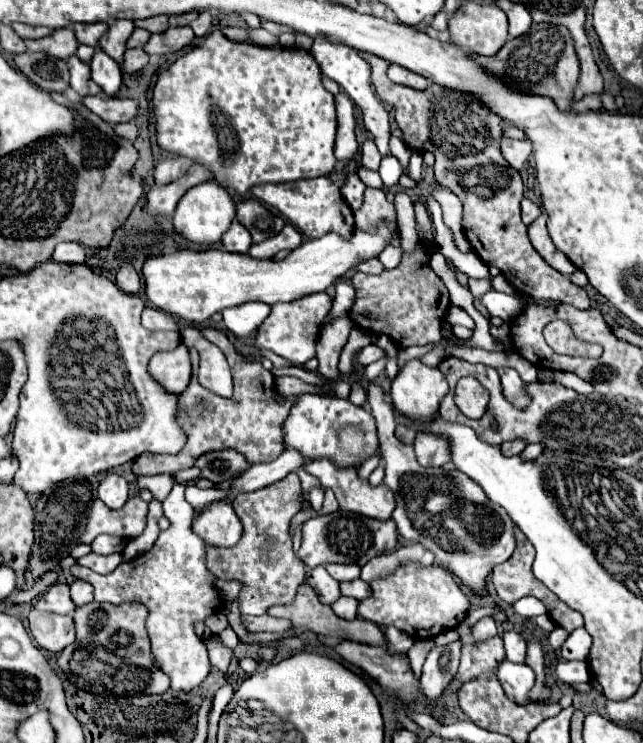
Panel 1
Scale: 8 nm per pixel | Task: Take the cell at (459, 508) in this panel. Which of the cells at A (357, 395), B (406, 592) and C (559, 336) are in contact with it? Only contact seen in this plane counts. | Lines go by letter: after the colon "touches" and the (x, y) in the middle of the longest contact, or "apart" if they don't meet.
A: touches (365, 396)
B: touches (453, 576)
C: apart

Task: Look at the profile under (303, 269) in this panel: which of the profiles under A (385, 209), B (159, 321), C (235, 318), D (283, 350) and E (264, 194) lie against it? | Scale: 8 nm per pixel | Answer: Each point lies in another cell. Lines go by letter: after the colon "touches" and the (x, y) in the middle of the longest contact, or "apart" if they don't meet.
A: touches (377, 227)
B: touches (163, 310)
C: touches (246, 302)
D: touches (298, 298)
E: touches (335, 233)

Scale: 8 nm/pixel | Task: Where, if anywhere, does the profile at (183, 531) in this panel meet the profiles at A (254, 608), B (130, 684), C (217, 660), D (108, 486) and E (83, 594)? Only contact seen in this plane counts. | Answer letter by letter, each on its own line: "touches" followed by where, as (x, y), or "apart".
A: touches (207, 565)
B: touches (145, 622)
C: touches (207, 653)
D: apart
E: touches (88, 583)

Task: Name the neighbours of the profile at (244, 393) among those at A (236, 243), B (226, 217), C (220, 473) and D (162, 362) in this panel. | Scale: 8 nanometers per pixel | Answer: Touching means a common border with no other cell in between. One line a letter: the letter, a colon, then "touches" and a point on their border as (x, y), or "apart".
A: apart
B: apart
C: touches (223, 449)
D: touches (191, 372)

